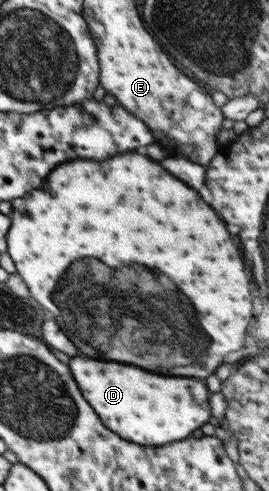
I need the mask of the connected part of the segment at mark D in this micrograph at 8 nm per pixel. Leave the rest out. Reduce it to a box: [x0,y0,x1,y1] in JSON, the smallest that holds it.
[69,358,212,447]

